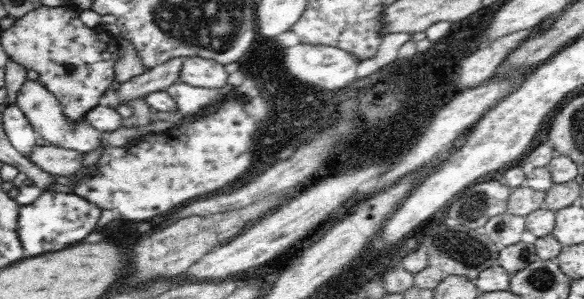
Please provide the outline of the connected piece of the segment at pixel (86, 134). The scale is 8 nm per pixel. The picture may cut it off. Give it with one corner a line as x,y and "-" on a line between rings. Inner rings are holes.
27,78
20,89
17,90
17,102
16,104
26,113
28,120
32,123
32,127
38,134
39,141
45,144
52,144
58,147
64,147
72,149
81,153
93,152
94,150
101,150
106,145
106,137
102,136
99,130
89,125
86,121
76,123
70,123
68,119
65,118
64,113
61,111
60,103
57,102
56,97
48,92
42,83
36,82
36,80
30,80

